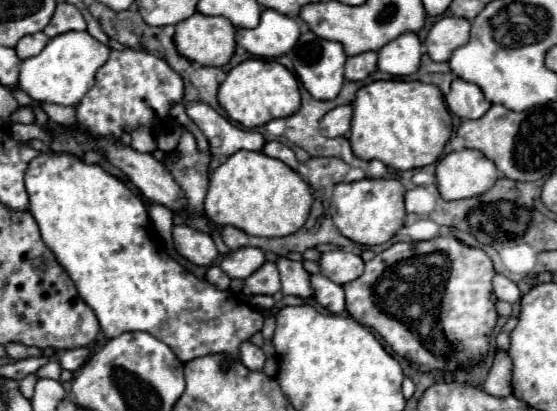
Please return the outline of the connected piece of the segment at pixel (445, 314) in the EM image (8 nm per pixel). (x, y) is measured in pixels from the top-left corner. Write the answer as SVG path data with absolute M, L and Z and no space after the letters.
M452 234L424 242L398 242L380 252L374 260L366 262L366 270L360 278L344 284L346 310L354 320L376 330L400 358L410 362L414 370L470 372L488 356L490 336L498 320L496 306L492 302L494 274L492 260L484 250L468 246Z

